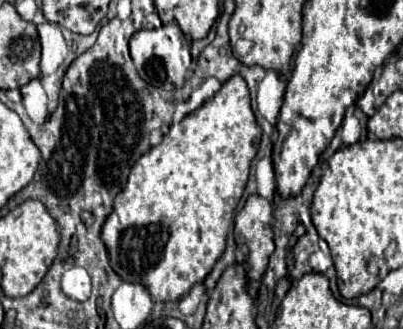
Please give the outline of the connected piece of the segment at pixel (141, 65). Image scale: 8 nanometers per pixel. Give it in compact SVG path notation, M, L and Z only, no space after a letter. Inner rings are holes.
M176 22L164 24L154 30L138 30L130 38L130 56L134 60L134 66L144 82L156 88L164 90L178 90L184 86L188 68L190 68L190 50L188 44L184 42L182 30L178 28Z

